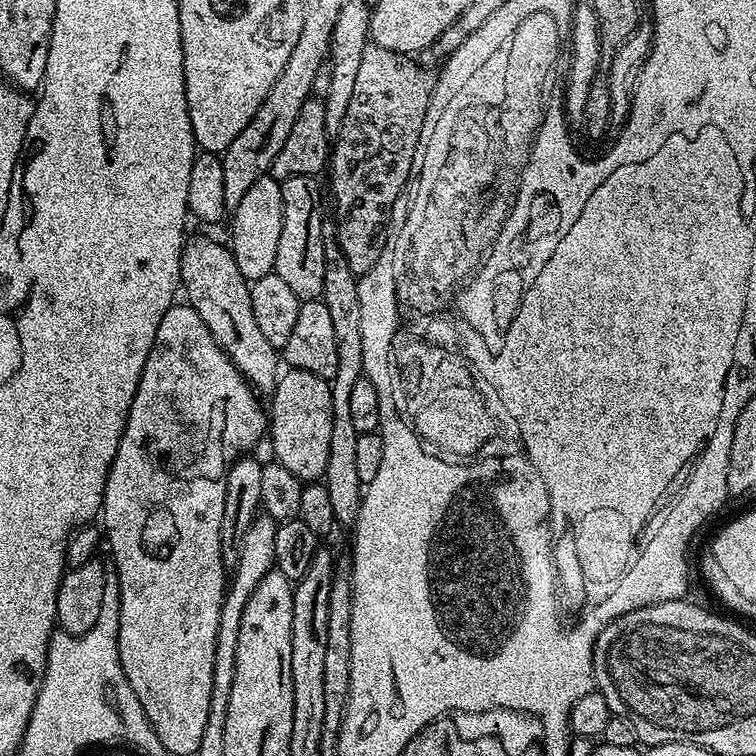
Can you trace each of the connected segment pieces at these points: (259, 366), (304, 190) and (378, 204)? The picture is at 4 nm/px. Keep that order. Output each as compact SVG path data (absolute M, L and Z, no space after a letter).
M196 236L193 240L191 237L180 255L180 283L183 295L184 292L188 295L185 296L187 303L191 304L198 318L206 322L210 334L232 359L232 364L248 379L253 389L264 394L271 393L282 364L277 348L266 342L258 322L254 322L250 282L242 278L242 270L238 270L238 262L234 262L231 247L227 243L219 244L208 236Z
M291 176L282 181L282 238L278 238L278 258L274 275L282 278L301 302L323 297L324 243L320 213L320 183L315 176Z
M373 43L362 50L362 63L358 65L354 95L350 98L346 118L342 118L342 126L330 148L332 196L336 199L336 241L354 273L369 272L385 255L383 224L387 222L396 199L403 194L404 187L407 184L409 187L414 165L422 148L422 137L429 123L428 107L432 104L432 92L437 91L436 77L437 73L431 67L403 52L386 50Z

